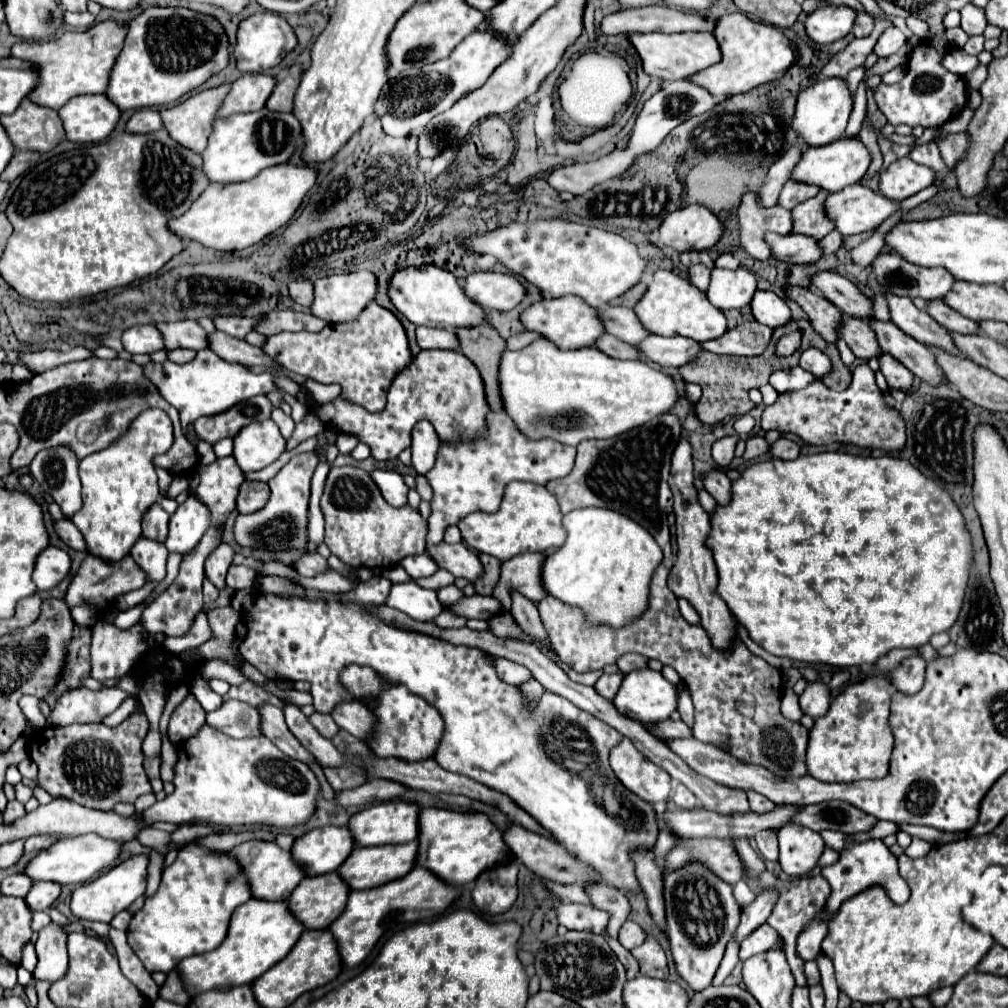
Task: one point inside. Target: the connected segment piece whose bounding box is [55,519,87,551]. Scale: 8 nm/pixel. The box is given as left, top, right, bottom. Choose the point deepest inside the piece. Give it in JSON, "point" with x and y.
{"point":[66,530]}

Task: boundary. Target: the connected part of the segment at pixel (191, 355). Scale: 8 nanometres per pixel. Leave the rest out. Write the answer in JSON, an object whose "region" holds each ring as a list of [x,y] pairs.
{"region":[[[175,349],[168,351],[168,359],[175,363],[183,364],[192,361],[196,356],[196,351],[190,349]]]}

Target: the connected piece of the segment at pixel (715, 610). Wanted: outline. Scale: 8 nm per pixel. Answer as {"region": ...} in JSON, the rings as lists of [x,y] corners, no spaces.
{"region":[[[681,439],[679,445],[675,447],[673,461],[671,461],[671,491],[673,491],[673,513],[677,517],[677,539],[679,539],[679,551],[677,551],[677,561],[673,563],[673,569],[669,573],[669,589],[677,597],[685,597],[701,615],[701,627],[711,637],[713,647],[717,649],[727,649],[731,645],[731,639],[737,635],[735,633],[735,623],[731,619],[731,613],[727,609],[727,603],[717,595],[717,567],[713,561],[713,553],[707,547],[707,537],[711,531],[711,521],[709,513],[699,505],[697,499],[697,489],[693,485],[693,459],[691,459],[691,445],[689,441]]]}

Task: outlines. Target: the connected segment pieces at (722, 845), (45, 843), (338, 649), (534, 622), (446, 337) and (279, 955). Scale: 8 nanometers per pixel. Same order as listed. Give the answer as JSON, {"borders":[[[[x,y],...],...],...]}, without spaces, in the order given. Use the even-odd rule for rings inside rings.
{"borders":[[[[687,839],[679,847],[675,847],[671,855],[667,855],[665,865],[669,869],[675,869],[689,859],[707,863],[707,867],[715,871],[715,875],[719,875],[730,885],[735,885],[742,879],[743,863],[731,839]]],[[[29,837],[27,841],[25,841],[25,853],[31,853],[31,851],[37,851],[37,849],[45,849],[45,847],[49,847],[53,843],[53,839],[51,837]]],[[[257,593],[255,607],[241,615],[249,631],[247,639],[239,645],[239,651],[271,681],[309,681],[315,711],[327,715],[331,715],[337,705],[355,701],[339,679],[341,671],[351,663],[375,669],[375,673],[387,683],[407,685],[413,695],[423,697],[443,715],[445,731],[433,755],[443,769],[467,775],[487,787],[503,791],[545,829],[553,831],[553,837],[567,851],[595,867],[603,881],[621,891],[643,893],[635,875],[631,851],[649,851],[655,847],[655,829],[659,829],[659,819],[655,815],[655,807],[633,795],[611,771],[609,753],[623,741],[623,735],[605,721],[551,691],[545,691],[539,701],[529,701],[527,705],[527,695],[517,685],[509,685],[497,677],[495,659],[485,651],[453,645],[429,635],[393,629],[369,615],[369,607],[371,605],[347,605],[323,599],[307,601],[301,597],[285,599]]],[[[511,591],[511,615],[519,621],[519,625],[533,637],[539,637],[543,641],[549,641],[543,629],[543,623],[539,619],[537,607],[531,599],[521,595],[519,591]]],[[[417,327],[417,343],[421,349],[451,349],[459,351],[459,339],[451,331]]],[[[249,899],[247,903],[239,905],[233,911],[227,937],[217,949],[183,959],[175,967],[175,971],[179,973],[183,987],[191,997],[197,997],[211,989],[239,987],[261,977],[269,967],[281,961],[295,945],[301,931],[303,931],[303,925],[295,921],[293,915],[289,915],[285,903]]]]}

